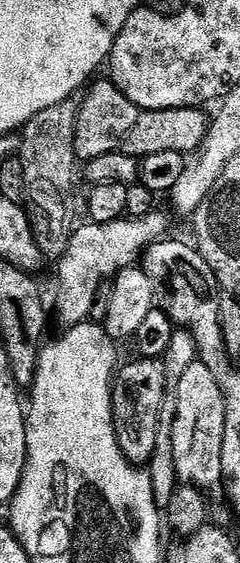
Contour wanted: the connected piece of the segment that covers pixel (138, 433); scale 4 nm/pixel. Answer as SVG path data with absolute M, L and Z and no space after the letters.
M136 357L135 362L117 367L112 392L112 408L114 409L114 431L116 440L124 452L124 456L135 466L147 465L153 449L156 448L156 432L158 414L164 404L166 394L165 366L157 358Z

